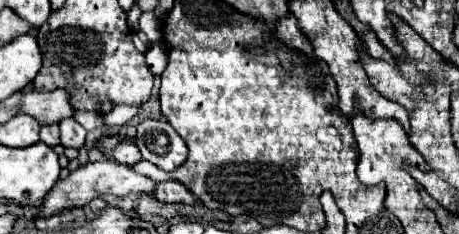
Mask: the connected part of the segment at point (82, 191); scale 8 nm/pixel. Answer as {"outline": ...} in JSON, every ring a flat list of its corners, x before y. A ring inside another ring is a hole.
{"outline":[[104,158,104,160,100,160,100,162,86,164,86,166,78,168,78,170,74,170,68,178,60,180,60,182,48,192,48,196,44,198,42,206,38,208,38,214,40,214,40,216,54,216,54,214,60,214,60,212,64,212,64,210,84,208,84,206,90,204,94,198,100,198,100,196,104,196,104,194,126,196,126,194,130,194,130,192,144,192,144,194,154,196,154,188,156,188,156,182,150,180,148,176,134,172,130,166,122,166,122,164,118,164,116,160,112,160,112,158]]}

